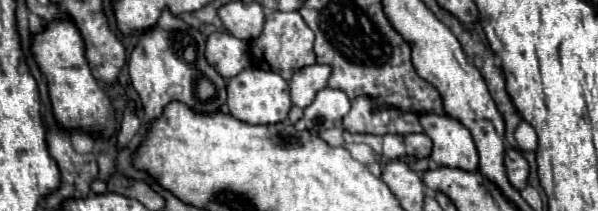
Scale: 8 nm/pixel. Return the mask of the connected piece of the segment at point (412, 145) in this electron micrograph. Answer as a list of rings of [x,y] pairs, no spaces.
[[[424,133],[406,135],[406,137],[404,137],[404,145],[406,145],[406,153],[408,153],[410,157],[416,157],[416,159],[430,157],[432,141],[430,141],[430,137],[424,135]]]

